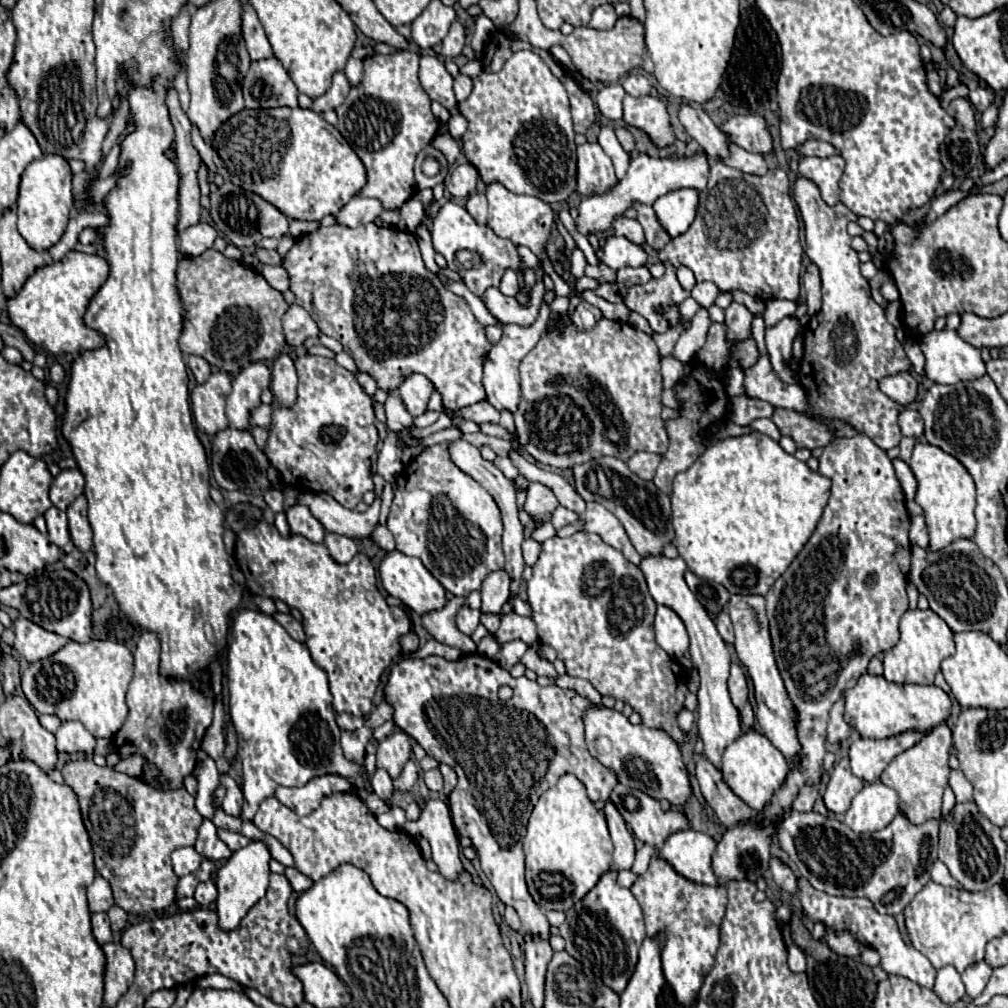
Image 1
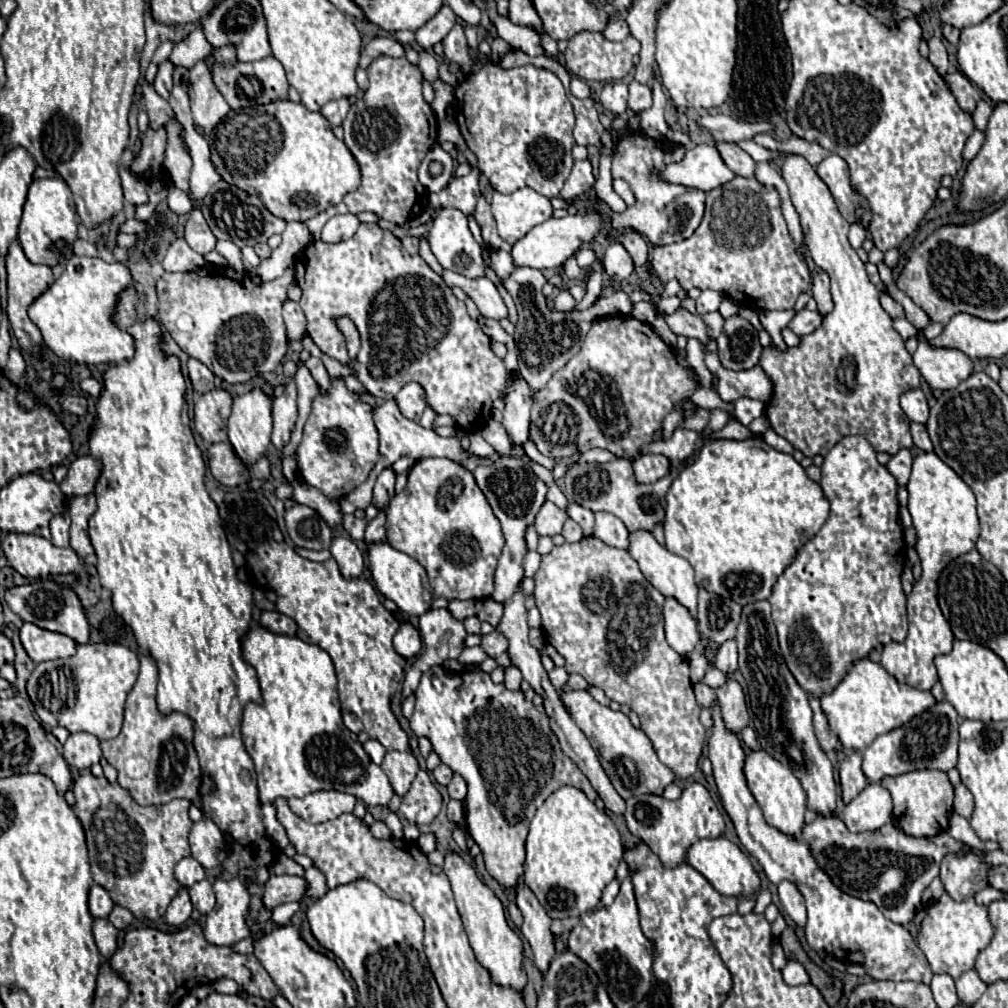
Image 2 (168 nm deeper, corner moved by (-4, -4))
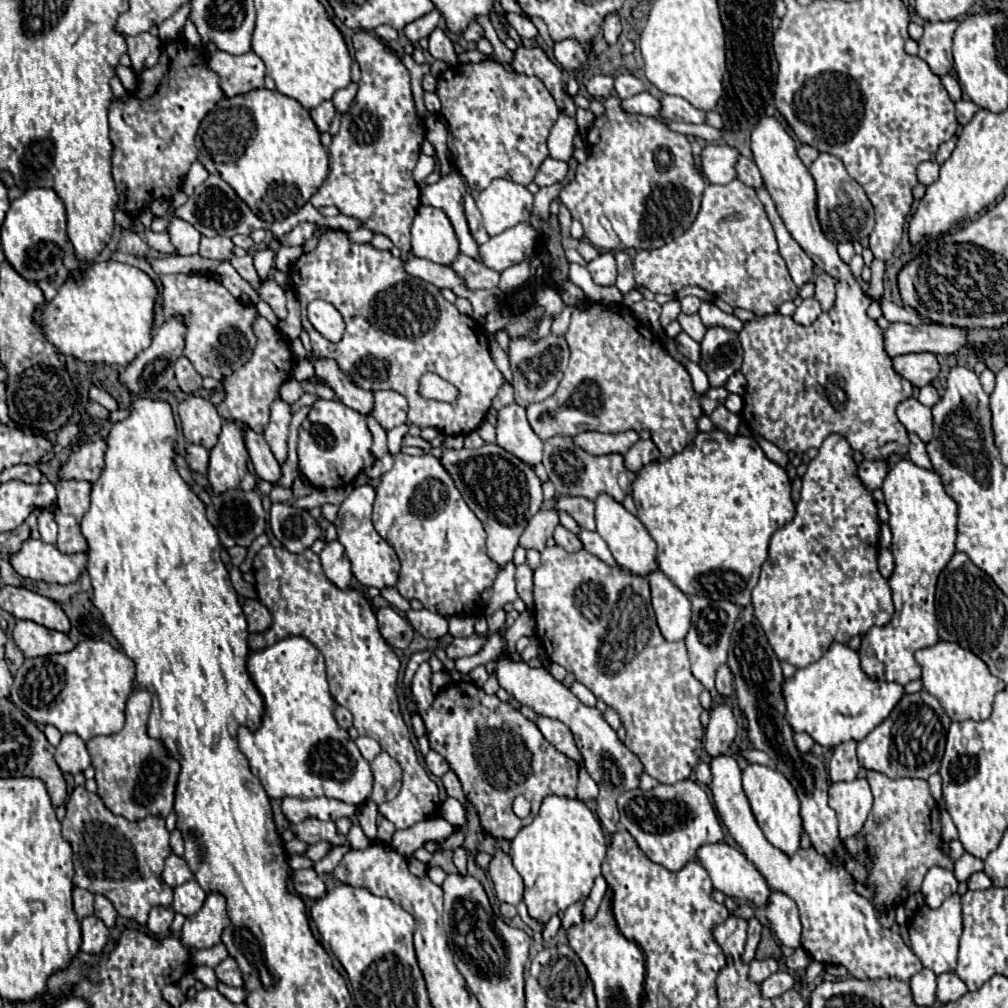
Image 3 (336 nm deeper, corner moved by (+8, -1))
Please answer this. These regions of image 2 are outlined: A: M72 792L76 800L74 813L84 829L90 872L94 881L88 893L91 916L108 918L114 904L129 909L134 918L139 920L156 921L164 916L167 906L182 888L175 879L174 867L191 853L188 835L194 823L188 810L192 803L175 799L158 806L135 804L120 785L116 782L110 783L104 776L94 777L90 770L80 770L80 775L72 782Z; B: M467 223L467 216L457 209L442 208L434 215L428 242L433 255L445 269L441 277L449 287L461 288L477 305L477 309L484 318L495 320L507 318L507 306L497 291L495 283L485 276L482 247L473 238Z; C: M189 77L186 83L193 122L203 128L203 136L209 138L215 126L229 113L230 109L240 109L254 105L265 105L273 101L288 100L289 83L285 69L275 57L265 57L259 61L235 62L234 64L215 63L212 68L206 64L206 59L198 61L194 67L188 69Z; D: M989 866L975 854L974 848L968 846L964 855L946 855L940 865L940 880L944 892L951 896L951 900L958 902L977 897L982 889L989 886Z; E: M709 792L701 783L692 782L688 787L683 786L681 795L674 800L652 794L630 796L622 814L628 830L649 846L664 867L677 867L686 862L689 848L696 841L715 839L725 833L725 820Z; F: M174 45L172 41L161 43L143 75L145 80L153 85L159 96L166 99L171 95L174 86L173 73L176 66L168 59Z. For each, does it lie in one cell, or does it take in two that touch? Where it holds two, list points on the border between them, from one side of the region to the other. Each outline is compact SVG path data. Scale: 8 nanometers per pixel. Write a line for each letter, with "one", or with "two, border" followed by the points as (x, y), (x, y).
A: two, border (94, 884), (98, 884), (114, 903)
B: two, border (445, 270), (455, 270), (464, 276), (470, 277), (484, 276)
C: two, border (210, 68), (212, 83), (230, 108)
D: one
E: one
F: two, border (167, 59), (157, 67), (158, 69), (152, 84)

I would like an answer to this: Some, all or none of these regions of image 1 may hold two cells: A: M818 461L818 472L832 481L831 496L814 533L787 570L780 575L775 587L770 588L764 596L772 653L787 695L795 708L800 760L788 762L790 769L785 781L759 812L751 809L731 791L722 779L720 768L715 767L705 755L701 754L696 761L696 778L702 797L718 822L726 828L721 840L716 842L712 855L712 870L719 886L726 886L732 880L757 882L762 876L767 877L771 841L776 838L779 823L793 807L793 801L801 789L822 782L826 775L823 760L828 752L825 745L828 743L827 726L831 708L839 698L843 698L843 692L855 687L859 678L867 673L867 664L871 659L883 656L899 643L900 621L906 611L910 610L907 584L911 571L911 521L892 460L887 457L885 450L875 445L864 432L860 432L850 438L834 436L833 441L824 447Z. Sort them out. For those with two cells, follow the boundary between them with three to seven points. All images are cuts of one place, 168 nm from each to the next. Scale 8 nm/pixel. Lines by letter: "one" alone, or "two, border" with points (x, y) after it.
A: two, border (758, 812), (758, 817), (754, 819), (743, 818), (726, 828)

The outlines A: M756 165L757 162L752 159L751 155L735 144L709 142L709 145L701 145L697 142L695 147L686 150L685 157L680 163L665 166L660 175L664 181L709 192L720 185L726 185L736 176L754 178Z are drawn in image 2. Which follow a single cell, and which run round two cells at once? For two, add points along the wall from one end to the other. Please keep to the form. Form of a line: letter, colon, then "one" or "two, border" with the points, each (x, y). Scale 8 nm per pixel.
A: two, border (712, 143), (715, 145), (726, 166), (735, 176)

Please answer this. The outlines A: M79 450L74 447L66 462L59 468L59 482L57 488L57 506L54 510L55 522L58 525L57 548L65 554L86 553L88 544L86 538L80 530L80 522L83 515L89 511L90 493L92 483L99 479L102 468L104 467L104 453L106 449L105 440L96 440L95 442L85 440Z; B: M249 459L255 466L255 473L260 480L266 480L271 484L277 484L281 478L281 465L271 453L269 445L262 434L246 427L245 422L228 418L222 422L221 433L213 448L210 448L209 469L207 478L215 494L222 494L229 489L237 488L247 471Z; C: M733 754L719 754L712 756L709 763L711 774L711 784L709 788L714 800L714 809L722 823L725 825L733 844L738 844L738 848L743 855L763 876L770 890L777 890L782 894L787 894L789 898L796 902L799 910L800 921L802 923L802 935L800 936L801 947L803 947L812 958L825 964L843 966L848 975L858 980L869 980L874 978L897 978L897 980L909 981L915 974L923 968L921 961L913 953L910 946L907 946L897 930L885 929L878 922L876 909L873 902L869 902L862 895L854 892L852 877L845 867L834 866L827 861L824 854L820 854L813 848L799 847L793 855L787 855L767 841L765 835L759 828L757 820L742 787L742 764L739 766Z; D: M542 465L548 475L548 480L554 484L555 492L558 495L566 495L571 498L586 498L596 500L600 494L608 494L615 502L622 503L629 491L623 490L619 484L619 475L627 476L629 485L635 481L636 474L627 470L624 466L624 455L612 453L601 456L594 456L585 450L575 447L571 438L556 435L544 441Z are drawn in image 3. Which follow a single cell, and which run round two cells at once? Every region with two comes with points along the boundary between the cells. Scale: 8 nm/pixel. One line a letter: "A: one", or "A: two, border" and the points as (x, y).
A: two, border (60, 480), (76, 479), (91, 483)
B: two, border (246, 427), (244, 441), (249, 458)
C: one
D: one

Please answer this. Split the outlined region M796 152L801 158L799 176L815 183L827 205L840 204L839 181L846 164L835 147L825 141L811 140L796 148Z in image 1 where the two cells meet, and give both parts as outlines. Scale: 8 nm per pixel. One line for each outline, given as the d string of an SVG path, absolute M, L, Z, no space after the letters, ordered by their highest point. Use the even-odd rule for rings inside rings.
M811 140L804 143L804 145L796 148L796 152L800 156L815 156L815 157L831 157L836 154L835 147L830 143L821 140Z
M836 153L831 157L800 156L799 176L813 181L818 187L821 198L830 207L840 204L839 181L846 168L845 160Z

